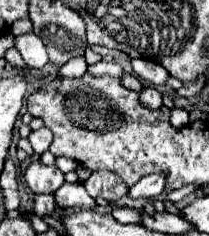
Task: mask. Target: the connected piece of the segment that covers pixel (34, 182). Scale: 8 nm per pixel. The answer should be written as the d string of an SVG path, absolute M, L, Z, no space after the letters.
M33 161L25 169L25 183L33 195L43 195L43 193L53 195L65 183L65 173L55 165L45 167L39 161Z

